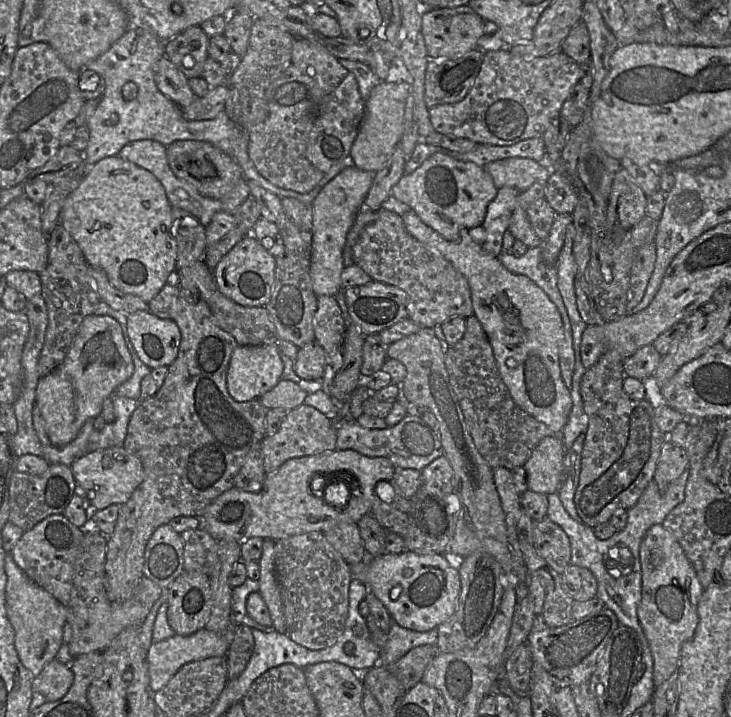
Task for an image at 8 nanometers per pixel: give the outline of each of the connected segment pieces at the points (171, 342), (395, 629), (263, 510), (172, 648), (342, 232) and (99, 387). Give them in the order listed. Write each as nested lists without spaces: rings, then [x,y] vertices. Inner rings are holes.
[[[139,310],[127,315],[126,327],[137,355],[148,367],[168,366],[176,358],[181,333],[174,320]]]
[[[393,619],[388,640],[380,651],[380,666],[388,666],[400,660],[411,649],[422,645],[436,645],[437,629],[417,632],[399,626]]]
[[[332,450],[311,456],[287,460],[272,474],[266,476],[260,492],[248,492],[236,487],[224,492],[213,500],[200,518],[200,528],[216,540],[235,540],[239,544],[252,537],[279,540],[292,535],[308,532],[324,532],[339,523],[358,523],[366,514],[371,513],[374,487],[381,480],[392,480],[397,468],[384,457],[367,457],[354,450]],[[321,479],[331,480],[332,485],[343,485],[349,491],[349,501],[343,508],[336,508],[312,492],[312,486]]]
[[[207,628],[198,630],[192,635],[174,636],[160,642],[152,643],[147,650],[147,664],[150,677],[150,689],[153,693],[161,690],[187,663],[211,657],[226,657],[228,651],[227,634],[209,631]]]
[[[355,166],[336,175],[312,202],[312,244],[309,274],[312,290],[319,296],[335,296],[342,291],[341,273],[345,268],[343,250],[347,235],[371,188],[375,172]]]
[[[86,316],[63,362],[46,376],[36,388],[36,405],[45,422],[50,442],[66,446],[78,435],[88,419],[100,415],[103,401],[134,372],[134,363],[127,348],[121,325],[111,316]]]

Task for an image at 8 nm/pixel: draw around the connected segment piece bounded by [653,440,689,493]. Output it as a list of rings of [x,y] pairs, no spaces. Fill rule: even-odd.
[[[666,440],[660,452],[653,480],[664,493],[669,484],[677,479],[689,466],[687,450]]]

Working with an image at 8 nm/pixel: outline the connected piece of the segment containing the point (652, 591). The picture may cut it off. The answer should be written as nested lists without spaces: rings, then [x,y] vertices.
[[[661,524],[647,531],[639,559],[642,587],[637,613],[652,653],[653,681],[657,687],[678,672],[682,645],[693,638],[699,623],[697,607],[704,588],[678,540]]]

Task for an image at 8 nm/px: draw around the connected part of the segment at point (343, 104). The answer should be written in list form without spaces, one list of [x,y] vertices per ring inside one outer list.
[[[295,38],[291,62],[283,74],[266,90],[268,118],[248,130],[247,152],[257,171],[280,188],[299,193],[310,192],[336,164],[349,154],[365,112],[358,82],[335,56],[305,38]]]

